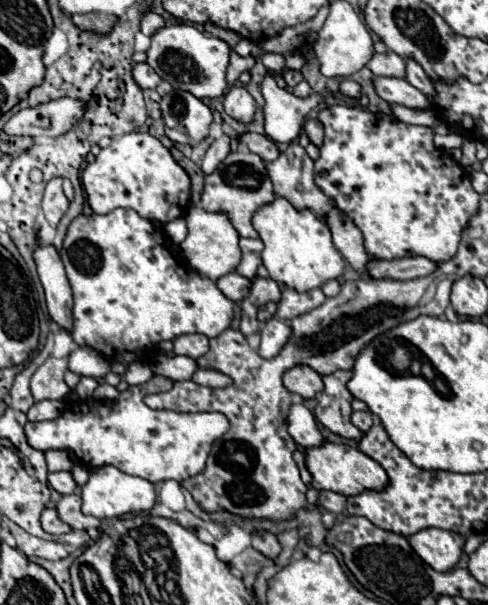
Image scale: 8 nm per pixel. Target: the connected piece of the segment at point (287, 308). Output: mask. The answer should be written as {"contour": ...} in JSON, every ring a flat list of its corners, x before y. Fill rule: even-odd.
{"contour":[[282,288,282,300,278,304,276,316,282,320,292,320,296,316,302,316,314,308,318,308,326,300,324,292,320,288,314,288,312,294,296,292,292,288]]}

